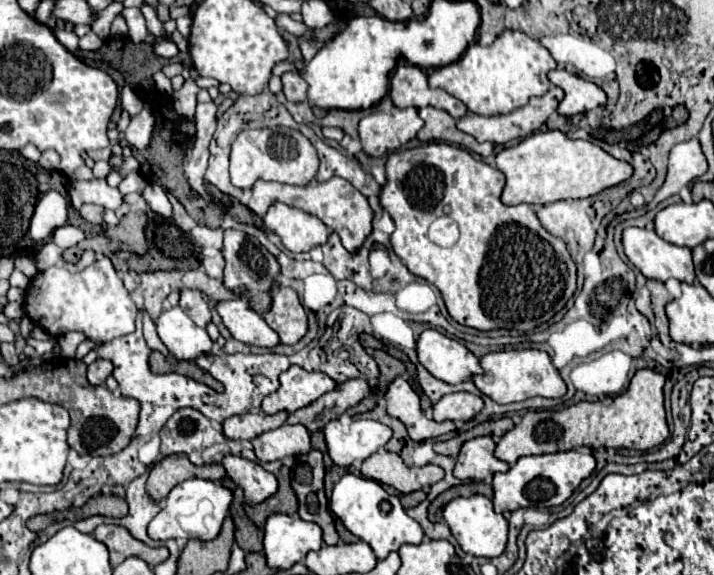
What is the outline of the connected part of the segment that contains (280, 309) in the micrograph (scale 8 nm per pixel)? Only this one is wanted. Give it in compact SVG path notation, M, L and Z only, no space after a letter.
M280 287L272 297L272 307L264 315L270 329L280 335L280 343L296 345L308 331L306 311L290 287Z

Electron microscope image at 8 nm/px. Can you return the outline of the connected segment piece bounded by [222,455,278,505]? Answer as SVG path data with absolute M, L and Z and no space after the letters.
M228 455L222 459L222 465L228 473L228 477L244 489L246 501L248 503L262 503L268 497L272 497L278 489L278 481L276 477L262 469L258 463L252 463L248 459L236 457L236 455Z

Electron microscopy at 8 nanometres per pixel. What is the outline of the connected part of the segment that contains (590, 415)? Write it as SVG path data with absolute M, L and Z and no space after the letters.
M640 369L630 381L626 393L618 397L606 397L602 401L580 401L562 411L528 411L522 423L510 429L496 445L496 457L514 465L524 455L544 455L556 451L570 451L576 447L612 447L612 449L636 449L650 451L660 447L668 439L666 411L664 407L664 375L652 369Z

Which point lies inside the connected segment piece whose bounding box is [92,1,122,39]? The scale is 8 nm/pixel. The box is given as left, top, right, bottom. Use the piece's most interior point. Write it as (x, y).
(101, 26)

